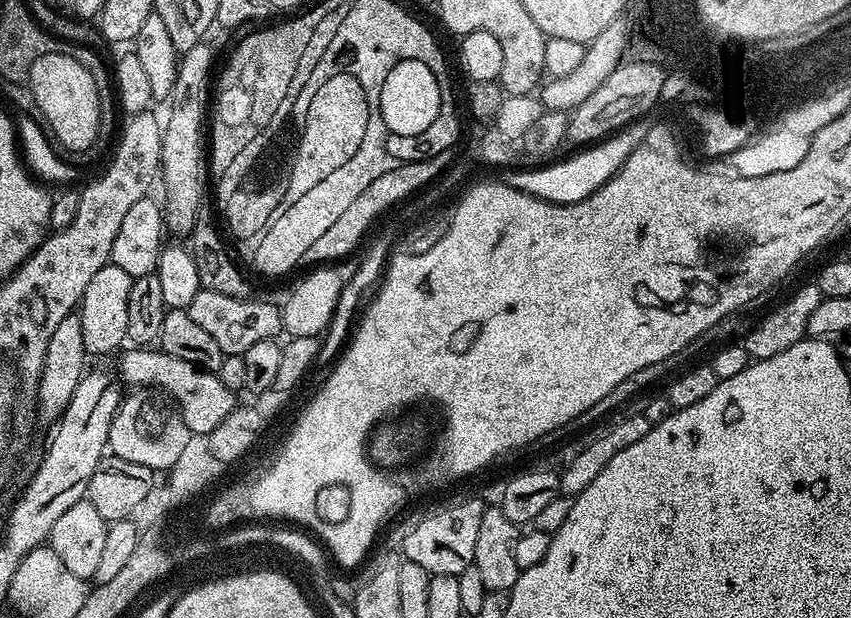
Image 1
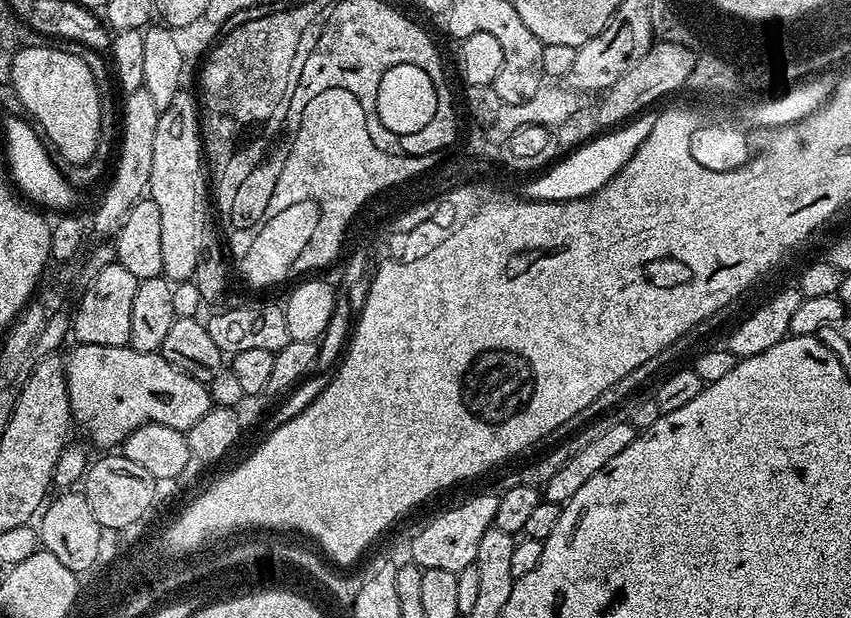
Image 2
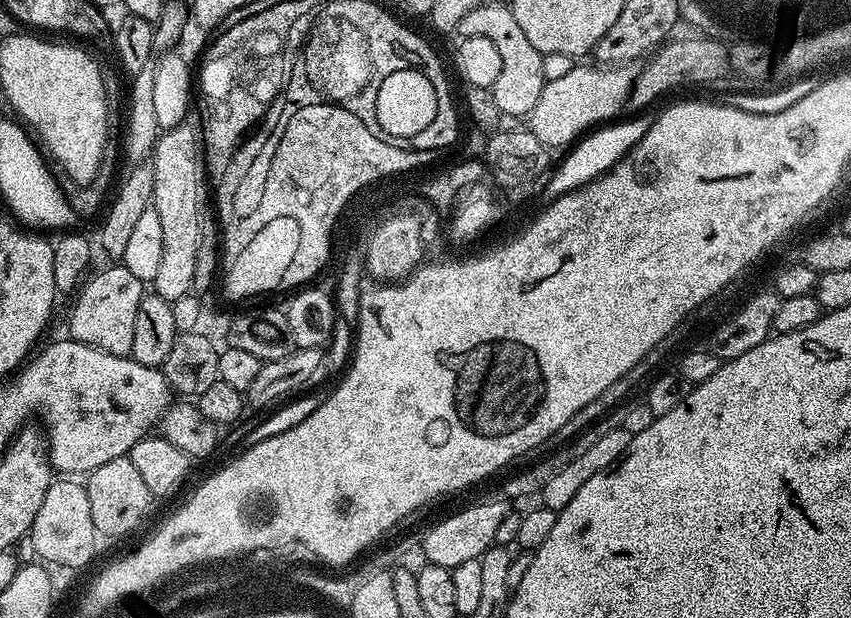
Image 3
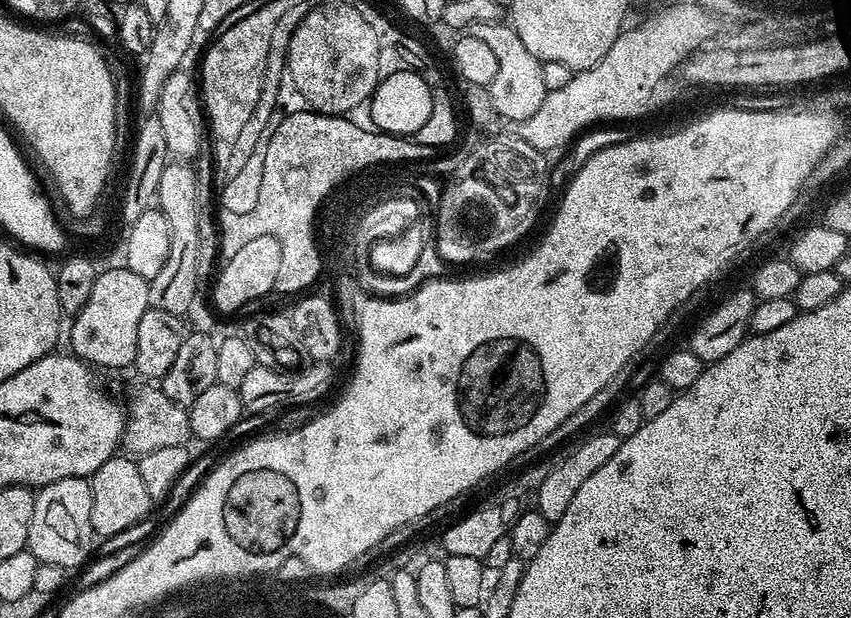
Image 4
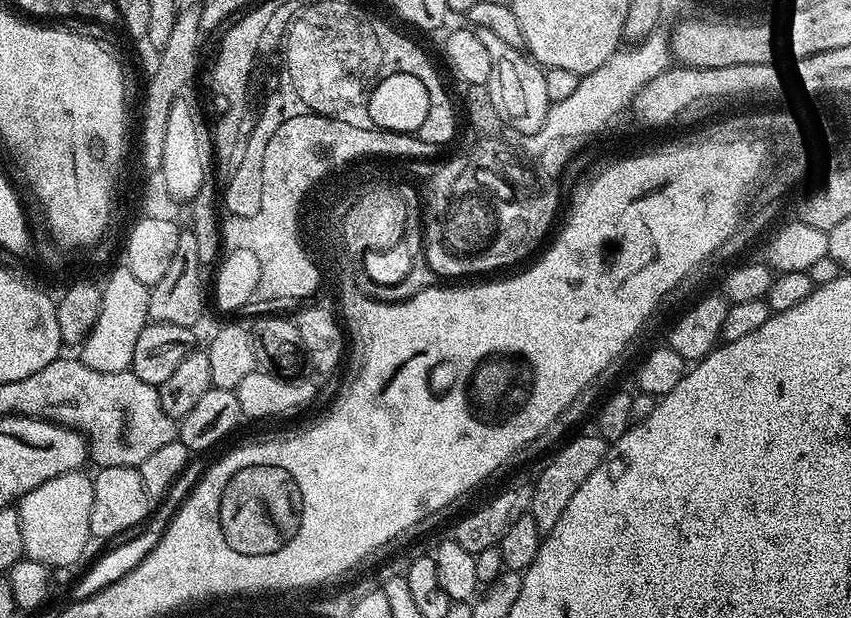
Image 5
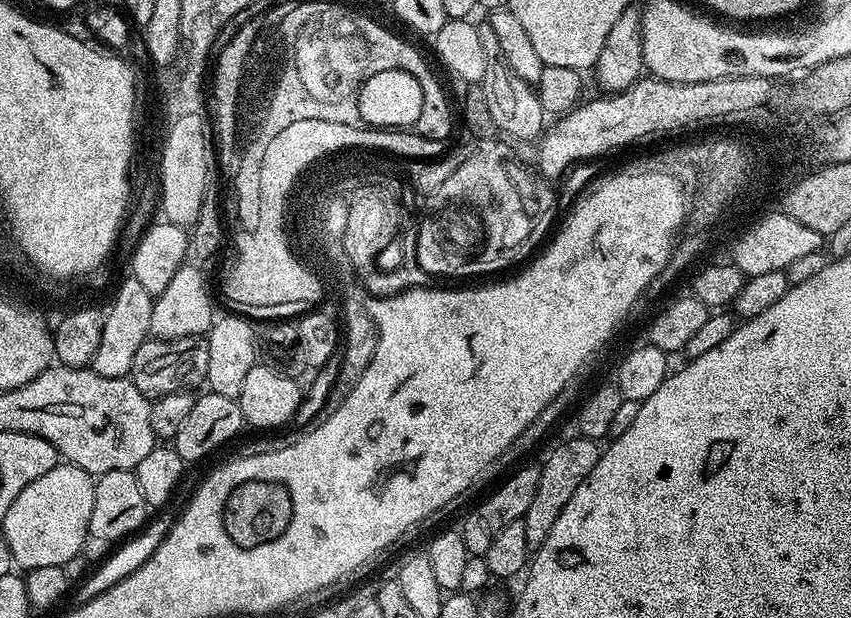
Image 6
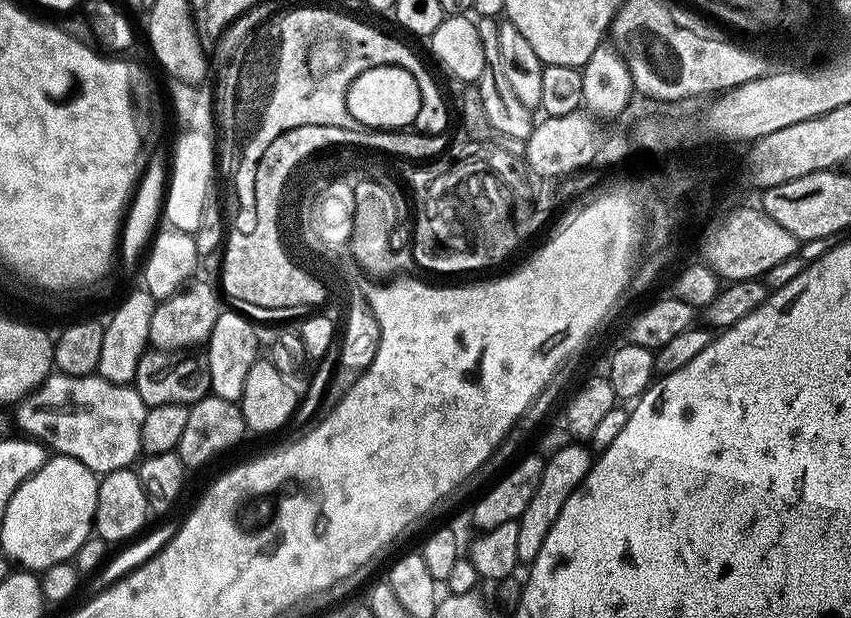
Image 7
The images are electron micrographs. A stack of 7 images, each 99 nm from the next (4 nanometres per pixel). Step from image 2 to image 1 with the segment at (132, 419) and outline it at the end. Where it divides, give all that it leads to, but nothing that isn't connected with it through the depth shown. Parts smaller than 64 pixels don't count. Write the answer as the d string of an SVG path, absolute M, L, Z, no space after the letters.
M132 346L121 351L118 359L119 379L128 386L155 388L167 394L179 408L186 426L192 433L207 437L208 433L214 430L214 426L218 426L218 422L222 422L222 418L226 418L226 414L230 414L232 409L237 407L237 393L222 386L217 373L204 372L190 362L182 362L182 358L170 358L170 354L148 346Z

